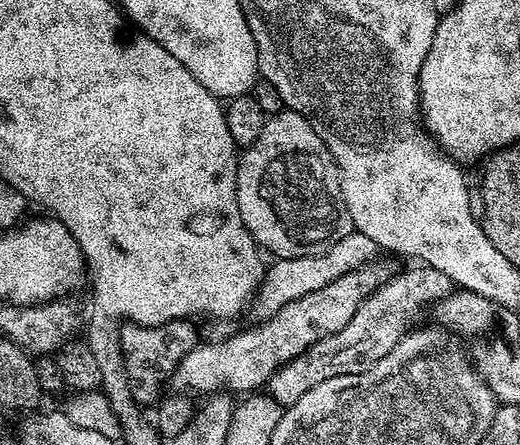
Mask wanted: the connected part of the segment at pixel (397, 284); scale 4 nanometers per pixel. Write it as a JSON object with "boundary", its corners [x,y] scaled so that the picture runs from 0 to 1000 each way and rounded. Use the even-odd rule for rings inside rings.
{"boundary":[[[819,593],[785,598],[790,598],[785,607],[769,604],[733,647],[719,652],[694,692],[679,701],[679,719],[671,719],[656,746],[640,746],[640,755],[625,755],[625,764],[610,764],[602,782],[579,791],[579,800],[529,831],[512,863],[512,883],[550,917],[579,899],[594,872],[610,872],[610,863],[625,863],[625,854],[640,854],[640,845],[702,836],[775,766],[785,739],[804,726],[798,721],[812,710],[813,694],[835,690],[871,652],[871,636],[856,611],[840,611],[840,602]]]}

